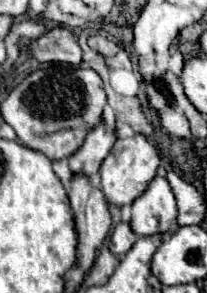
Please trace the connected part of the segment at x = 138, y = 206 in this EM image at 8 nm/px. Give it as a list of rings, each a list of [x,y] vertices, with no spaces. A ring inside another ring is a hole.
[[[156,176],[142,196],[132,202],[132,230],[138,236],[156,232],[174,232],[176,224],[176,200],[172,188],[164,176]]]

